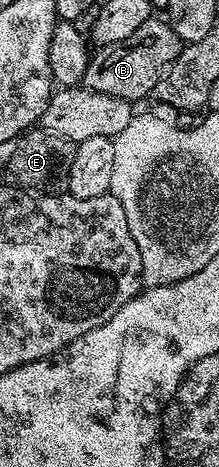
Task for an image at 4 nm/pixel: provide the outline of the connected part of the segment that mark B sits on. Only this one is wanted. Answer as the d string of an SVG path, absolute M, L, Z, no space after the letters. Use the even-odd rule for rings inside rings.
M153 18L142 22L142 26L138 26L138 30L130 34L130 38L107 45L103 51L96 50L91 53L82 81L83 87L102 94L110 94L114 98L139 102L143 96L144 99L151 97L154 86L178 58L181 47L182 42L178 34L174 34L167 19Z

